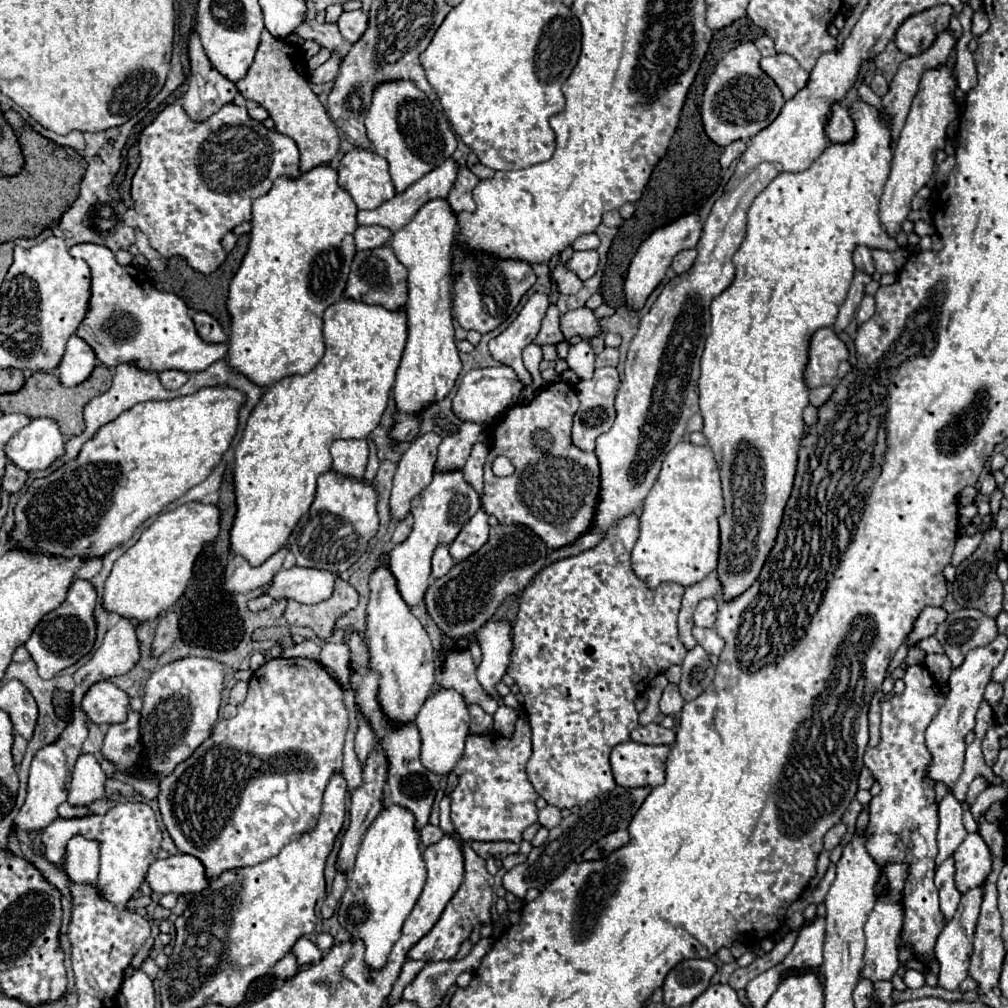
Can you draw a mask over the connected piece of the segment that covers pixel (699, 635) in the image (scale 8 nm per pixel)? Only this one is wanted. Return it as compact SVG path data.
M694 627L694 637L696 641L710 653L710 655L718 655L724 647L724 639L714 631L714 629L704 629L704 627Z

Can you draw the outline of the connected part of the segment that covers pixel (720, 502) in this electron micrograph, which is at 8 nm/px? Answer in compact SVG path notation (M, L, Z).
M680 441L666 455L660 475L644 501L640 537L632 551L634 573L646 581L648 587L658 587L664 581L690 587L702 581L718 565L720 513L724 513L724 497L712 449Z

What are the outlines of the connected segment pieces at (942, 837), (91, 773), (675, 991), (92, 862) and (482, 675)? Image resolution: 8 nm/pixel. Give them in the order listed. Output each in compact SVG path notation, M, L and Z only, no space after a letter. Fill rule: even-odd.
M952 789L940 801L940 827L938 827L938 857L936 863L940 865L946 857L950 857L958 845L966 837L966 829L962 825L962 803L952 795Z
M80 755L72 773L72 783L68 789L70 805L88 805L104 797L106 775L100 769L94 755Z
M688 959L676 965L662 985L666 1007L692 1003L704 989L708 989L716 971L718 967L710 959Z
M72 837L66 849L66 875L76 883L94 883L98 877L98 843Z
M490 619L474 635L482 649L482 661L476 667L478 681L486 693L494 693L512 661L512 623L504 619Z

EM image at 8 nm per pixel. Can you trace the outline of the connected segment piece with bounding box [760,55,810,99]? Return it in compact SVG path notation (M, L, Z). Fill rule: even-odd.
M772 55L762 57L760 67L776 81L784 99L792 99L804 85L808 83L808 73L798 65L798 61L790 55Z

